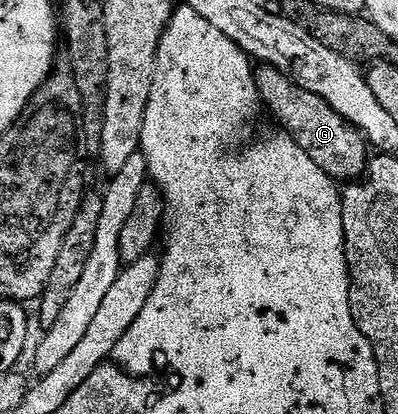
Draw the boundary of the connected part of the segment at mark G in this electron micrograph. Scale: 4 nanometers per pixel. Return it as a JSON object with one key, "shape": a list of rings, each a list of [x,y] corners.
{"shape":[[[260,66],[254,72],[256,90],[259,99],[280,119],[285,133],[296,144],[310,154],[312,161],[317,164],[327,176],[337,182],[352,182],[363,177],[370,159],[370,145],[364,135],[351,124],[334,106],[330,106],[318,96],[312,94],[298,82],[294,82],[282,70],[271,66]]]}

